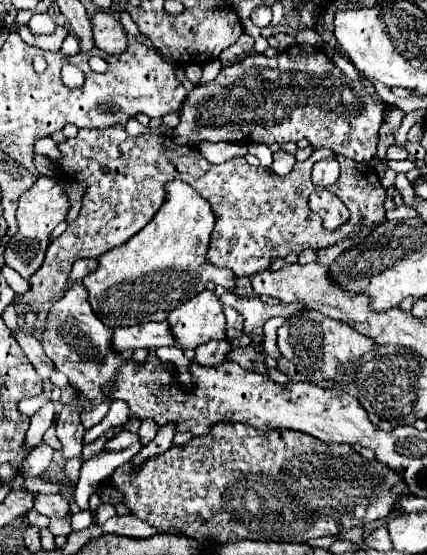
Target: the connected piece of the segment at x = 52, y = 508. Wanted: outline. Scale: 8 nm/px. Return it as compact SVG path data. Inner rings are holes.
M37 494L35 510L47 518L65 518L69 516L69 502L61 494Z

